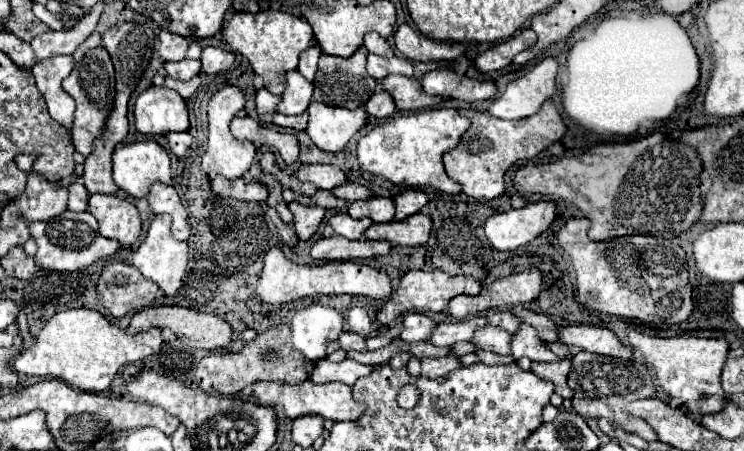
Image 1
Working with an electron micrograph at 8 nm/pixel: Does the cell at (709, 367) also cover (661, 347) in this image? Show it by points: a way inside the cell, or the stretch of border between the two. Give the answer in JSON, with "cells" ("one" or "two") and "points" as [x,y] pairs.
{"cells":"one","points":[[688,355]]}

